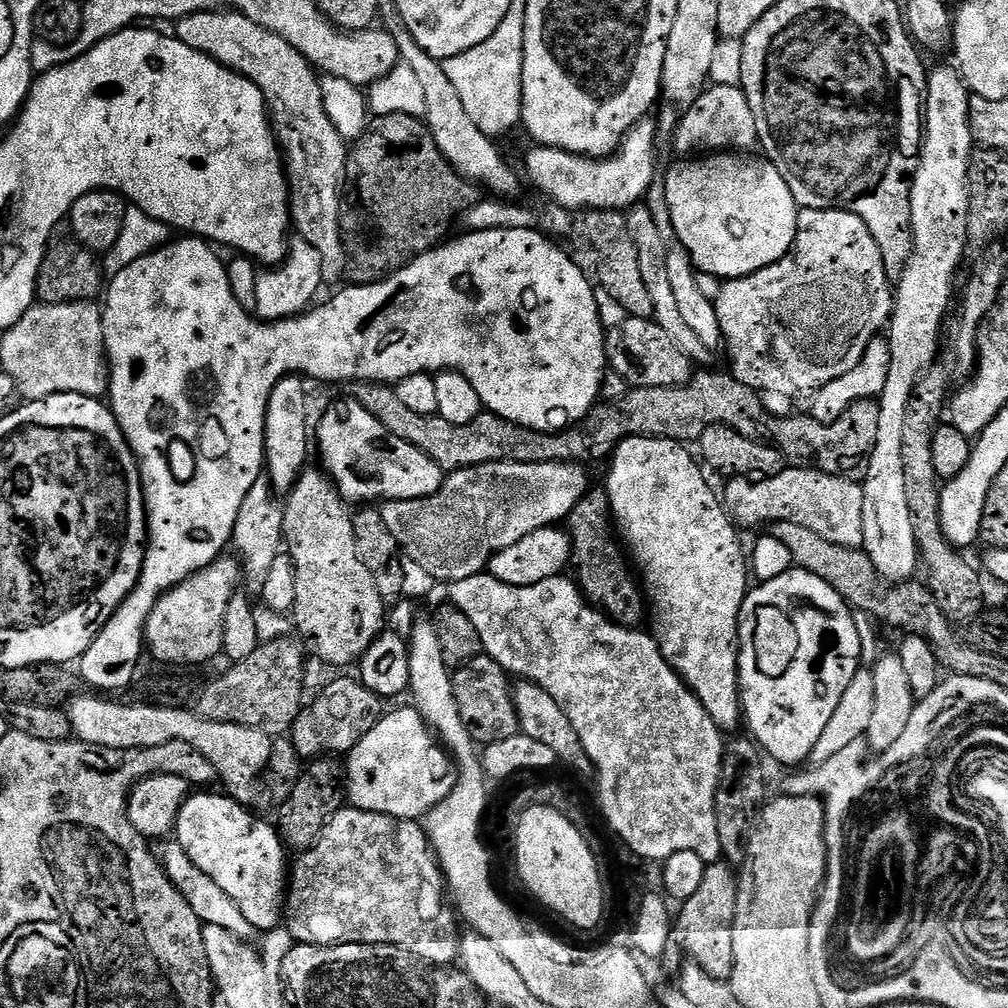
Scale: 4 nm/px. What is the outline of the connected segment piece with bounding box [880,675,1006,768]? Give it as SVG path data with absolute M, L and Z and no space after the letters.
M949 675L947 678L941 679L929 696L913 705L905 732L897 742L894 742L894 745L890 746L890 750L881 755L880 760L886 765L886 768L895 768L916 757L927 755L934 739L950 726L950 722L954 722L954 718L975 710L980 704L992 704L995 700L1006 706L1004 694L990 688L990 682L986 682L986 678Z

